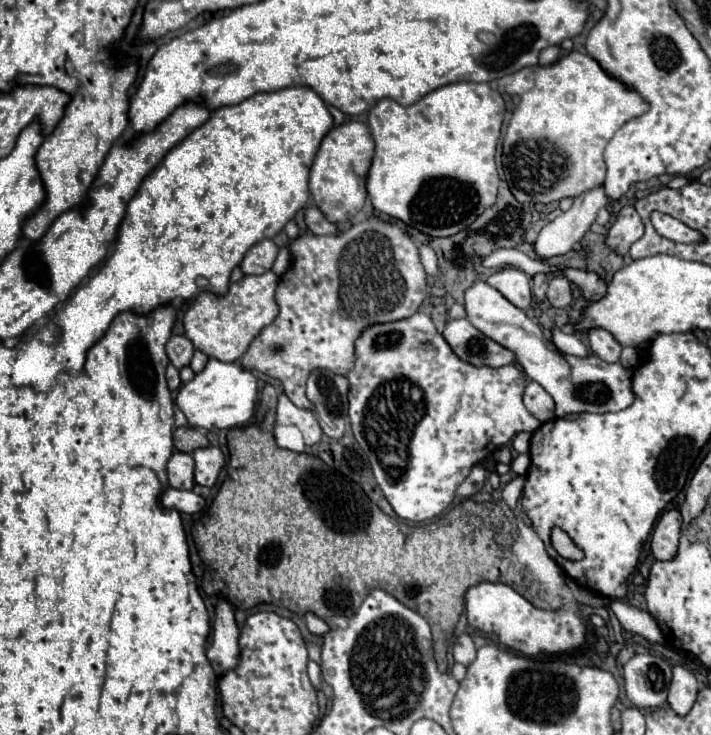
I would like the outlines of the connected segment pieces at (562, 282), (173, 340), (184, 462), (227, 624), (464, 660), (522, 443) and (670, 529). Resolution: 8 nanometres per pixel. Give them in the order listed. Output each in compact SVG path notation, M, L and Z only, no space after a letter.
M552 277L548 283L548 293L546 293L548 301L558 307L564 309L572 303L572 289L570 289L570 281L566 277Z
M174 335L170 337L170 341L166 343L166 353L168 353L168 359L174 367L182 369L186 365L190 365L190 359L192 359L192 353L194 353L194 345L188 337L184 335Z
M174 451L168 461L168 481L176 489L194 487L194 459L190 453Z
M224 597L216 599L216 617L212 625L212 643L206 649L206 657L214 667L216 675L224 675L236 667L238 659L238 625L230 603Z
M462 633L460 637L456 637L452 645L452 653L454 653L454 659L462 665L470 665L472 659L476 659L476 647L468 633Z
M518 433L512 441L512 447L519 454L529 453L531 437L530 433Z
M678 509L662 513L662 517L658 519L652 531L652 553L656 559L660 561L674 559L678 551L680 527L682 527L682 515Z

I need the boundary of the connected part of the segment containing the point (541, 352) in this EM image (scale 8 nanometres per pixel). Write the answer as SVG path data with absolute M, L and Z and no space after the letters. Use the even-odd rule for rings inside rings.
M476 281L464 293L466 317L470 323L482 331L492 341L510 349L516 355L516 363L524 369L524 373L540 383L556 403L556 417L572 415L572 413L608 413L622 411L632 401L632 371L622 367L620 363L606 363L596 355L588 357L568 357L554 347L550 339L544 337L542 329L516 305L512 305L500 291L490 287L486 281Z

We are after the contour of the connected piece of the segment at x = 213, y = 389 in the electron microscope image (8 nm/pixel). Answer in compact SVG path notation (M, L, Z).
M210 359L206 367L200 373L196 373L192 381L180 387L176 405L186 415L190 427L230 429L244 425L254 415L256 393L258 393L258 385L250 369L244 369L238 363L224 363L218 359Z

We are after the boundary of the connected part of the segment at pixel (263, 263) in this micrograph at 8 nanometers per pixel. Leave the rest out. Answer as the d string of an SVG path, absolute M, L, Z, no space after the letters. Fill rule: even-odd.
M264 239L264 241L256 243L254 247L248 249L248 253L244 255L244 259L240 263L242 273L244 275L258 275L258 273L270 271L272 263L276 259L276 253L278 253L278 247L274 245L274 241Z

